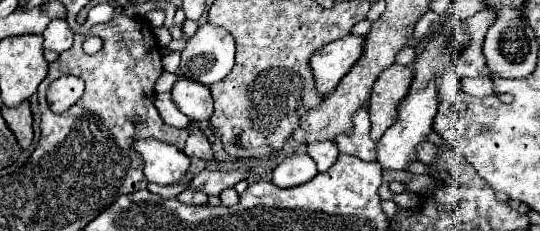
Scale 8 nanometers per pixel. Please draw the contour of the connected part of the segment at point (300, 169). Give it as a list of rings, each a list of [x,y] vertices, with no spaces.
[[[296,154],[286,158],[274,172],[272,172],[272,184],[280,188],[288,186],[300,186],[304,182],[310,182],[318,174],[316,162],[308,154]]]

